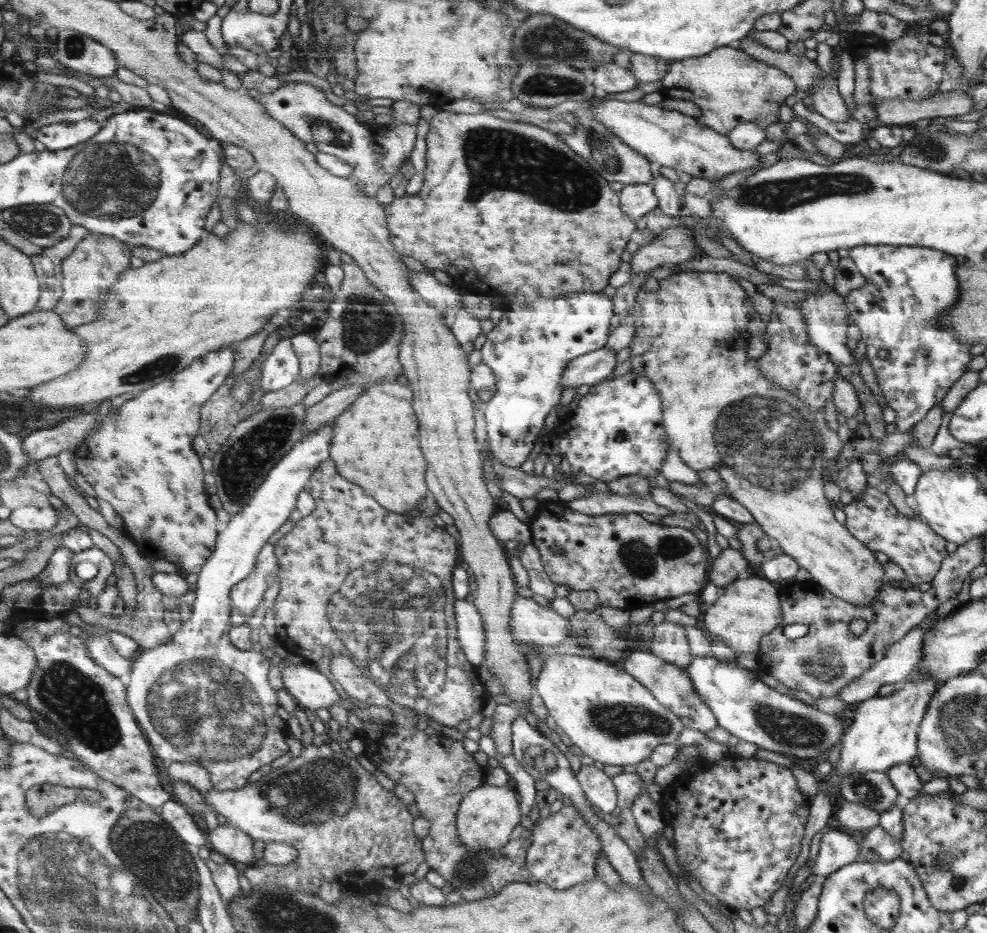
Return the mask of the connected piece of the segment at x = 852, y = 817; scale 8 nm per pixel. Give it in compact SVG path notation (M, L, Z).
M841 800L836 807L836 820L840 823L840 830L849 831L853 835L862 830L871 830L879 825L879 812L860 804Z

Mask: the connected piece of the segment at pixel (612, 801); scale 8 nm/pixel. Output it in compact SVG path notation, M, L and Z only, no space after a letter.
M582 766L576 775L585 797L602 812L611 813L617 804L617 790L612 779L602 769Z

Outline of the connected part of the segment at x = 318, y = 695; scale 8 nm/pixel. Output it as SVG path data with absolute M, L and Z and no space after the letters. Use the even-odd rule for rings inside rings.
M310 663L288 664L282 670L284 689L294 696L297 705L317 711L341 704L341 697L332 686L325 673L315 669Z

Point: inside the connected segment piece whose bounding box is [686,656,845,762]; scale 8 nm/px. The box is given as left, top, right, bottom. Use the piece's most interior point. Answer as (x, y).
(748, 709)

